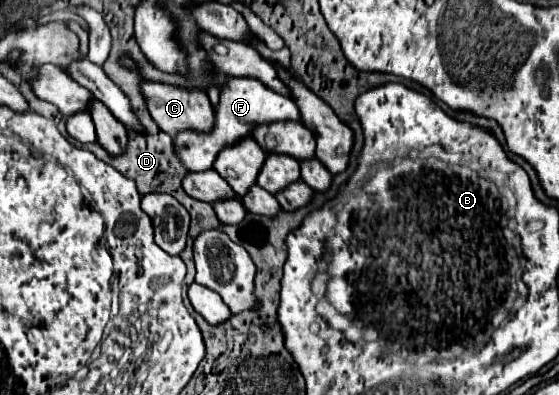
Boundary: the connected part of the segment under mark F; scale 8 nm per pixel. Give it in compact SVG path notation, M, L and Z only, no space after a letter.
M225 76L225 82L221 86L221 96L215 112L215 124L209 132L197 132L197 130L181 130L173 138L173 150L181 164L185 168L197 172L213 168L213 156L225 148L225 144L233 144L233 140L239 140L241 136L249 136L257 124L265 122L277 122L277 120L299 120L299 110L295 102L283 94L277 94L275 90L267 88L263 82L253 78L235 78Z

